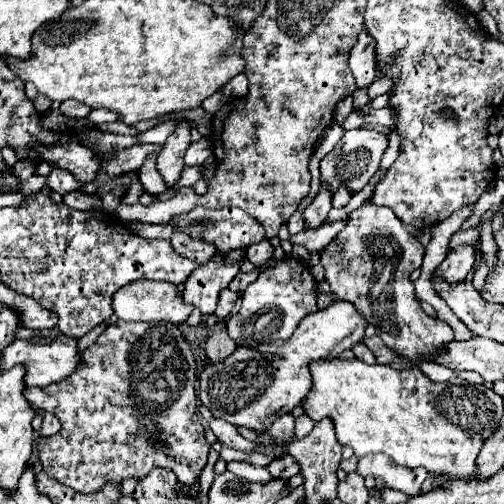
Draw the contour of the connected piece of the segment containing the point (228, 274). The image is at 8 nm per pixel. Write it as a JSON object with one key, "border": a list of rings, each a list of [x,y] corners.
{"border":[[[215,253],[209,261],[201,263],[185,281],[185,303],[191,303],[193,307],[201,309],[203,315],[213,313],[219,293],[233,281],[241,265],[243,259],[229,263],[223,253]]]}

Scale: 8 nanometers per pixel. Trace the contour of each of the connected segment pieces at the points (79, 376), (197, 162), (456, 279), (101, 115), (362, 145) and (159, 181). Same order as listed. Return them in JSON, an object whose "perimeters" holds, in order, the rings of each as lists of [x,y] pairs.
{"perimeters":[[[[117,321],[107,325],[107,329],[97,337],[97,341],[83,351],[83,359],[85,359],[85,367],[81,367],[81,371],[75,371],[69,379],[61,381],[61,383],[53,383],[49,387],[27,387],[25,389],[25,397],[29,399],[29,403],[33,403],[35,407],[53,413],[59,421],[61,421],[61,431],[57,435],[51,437],[39,437],[37,439],[37,453],[39,459],[43,463],[43,469],[55,477],[59,483],[73,487],[75,491],[81,493],[93,493],[97,491],[103,483],[107,481],[123,481],[127,477],[135,477],[135,479],[143,479],[151,469],[155,467],[167,467],[171,469],[177,479],[181,483],[193,483],[199,479],[201,469],[207,463],[207,441],[205,441],[205,429],[199,423],[193,423],[193,413],[197,411],[197,393],[195,393],[195,379],[197,379],[197,359],[191,351],[189,341],[183,337],[179,325],[175,323],[127,323],[127,321]]],[[[203,137],[195,143],[191,143],[191,147],[185,153],[185,165],[187,167],[201,167],[209,157],[213,155],[213,147],[211,143]]],[[[455,247],[447,253],[445,261],[437,267],[433,279],[441,279],[447,285],[457,285],[465,281],[467,273],[471,271],[475,261],[475,249],[473,247]]],[[[93,109],[93,111],[87,115],[87,119],[89,119],[91,123],[105,123],[105,121],[117,121],[119,115],[113,113],[113,111],[107,111],[107,109]]],[[[361,127],[361,129],[345,131],[341,141],[335,145],[335,149],[321,159],[321,181],[331,185],[331,189],[337,189],[343,181],[353,193],[363,189],[369,183],[369,179],[373,177],[373,173],[377,171],[381,157],[387,149],[387,143],[389,143],[387,135],[379,133],[375,129]]],[[[149,156],[140,168],[140,181],[146,192],[157,195],[165,192],[168,188],[156,169],[157,156]]]]}

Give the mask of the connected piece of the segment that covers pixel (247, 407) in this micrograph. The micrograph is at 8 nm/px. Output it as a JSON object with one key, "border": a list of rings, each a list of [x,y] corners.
{"border":[[[337,299],[325,309],[301,319],[287,341],[237,347],[225,361],[205,367],[199,377],[199,399],[215,417],[263,433],[279,415],[291,413],[311,391],[313,377],[309,363],[337,359],[345,349],[351,349],[365,337],[365,329],[367,321],[355,305],[351,301]]]}

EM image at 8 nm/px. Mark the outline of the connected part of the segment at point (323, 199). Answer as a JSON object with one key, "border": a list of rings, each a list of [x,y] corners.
{"border":[[[321,187],[317,197],[309,203],[309,207],[305,209],[303,217],[305,217],[305,223],[307,223],[307,229],[315,229],[317,225],[321,225],[331,209],[331,193],[329,191],[323,191],[323,189],[329,189],[329,187]]]}

